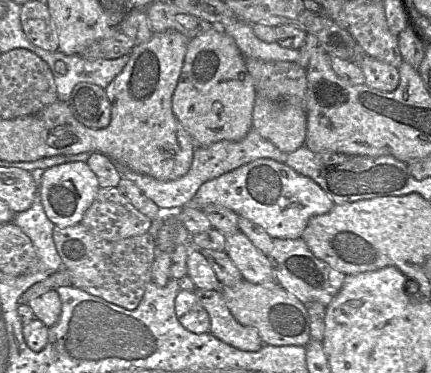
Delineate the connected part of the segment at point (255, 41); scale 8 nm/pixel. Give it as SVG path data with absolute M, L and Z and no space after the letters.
M242 20L223 21L222 25L216 25L216 26L221 27L221 29L225 33L230 35L234 39L235 43L237 44L244 58L252 57L265 61L297 61L297 58L299 57L298 49L290 49L282 47L276 41L267 43L260 40L254 34L252 25L245 21Z

